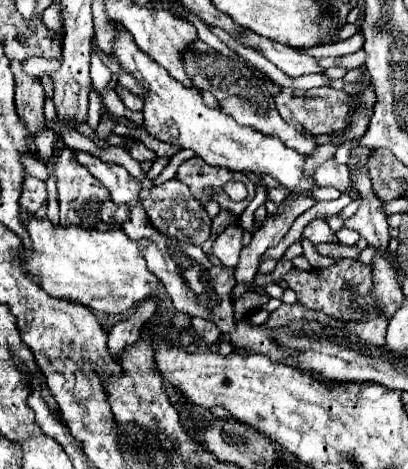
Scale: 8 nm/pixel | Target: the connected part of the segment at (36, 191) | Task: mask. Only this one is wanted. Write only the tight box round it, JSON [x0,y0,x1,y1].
[19,176,47,212]

